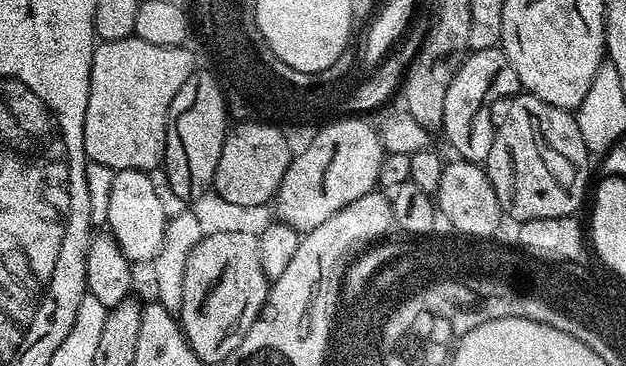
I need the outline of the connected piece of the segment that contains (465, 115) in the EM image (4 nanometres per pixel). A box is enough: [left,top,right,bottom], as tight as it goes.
[441,48,521,163]

